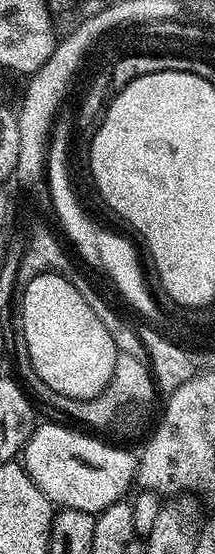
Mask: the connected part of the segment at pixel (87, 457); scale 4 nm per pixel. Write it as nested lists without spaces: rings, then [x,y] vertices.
[[[40,423],[36,427],[21,453],[23,469],[50,498],[52,505],[92,514],[104,512],[118,500],[124,499],[127,491],[132,491],[137,467],[136,453],[126,452],[123,449],[126,447],[116,446],[98,435],[63,424]]]

